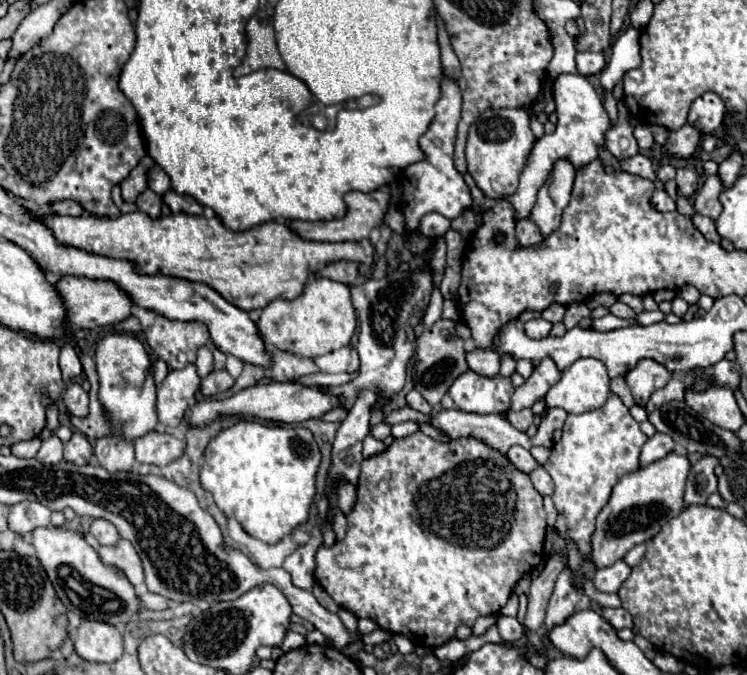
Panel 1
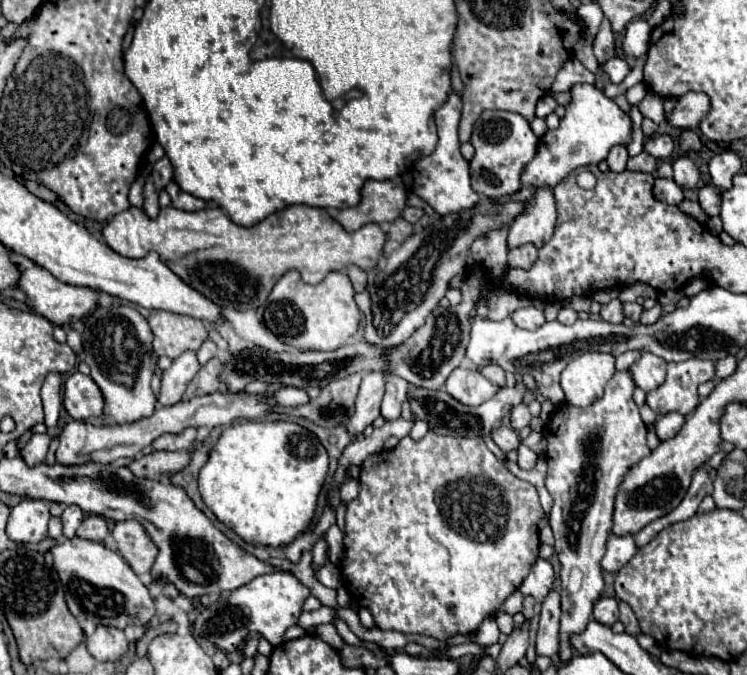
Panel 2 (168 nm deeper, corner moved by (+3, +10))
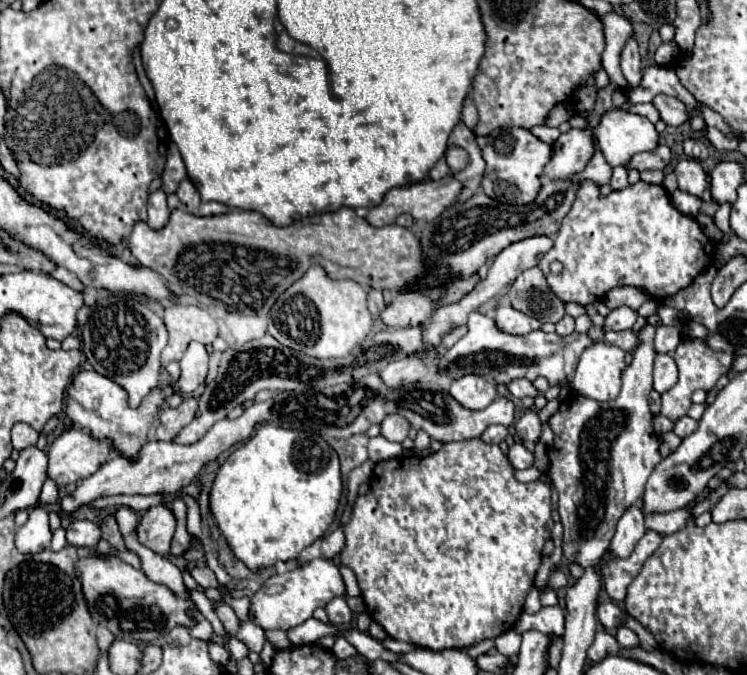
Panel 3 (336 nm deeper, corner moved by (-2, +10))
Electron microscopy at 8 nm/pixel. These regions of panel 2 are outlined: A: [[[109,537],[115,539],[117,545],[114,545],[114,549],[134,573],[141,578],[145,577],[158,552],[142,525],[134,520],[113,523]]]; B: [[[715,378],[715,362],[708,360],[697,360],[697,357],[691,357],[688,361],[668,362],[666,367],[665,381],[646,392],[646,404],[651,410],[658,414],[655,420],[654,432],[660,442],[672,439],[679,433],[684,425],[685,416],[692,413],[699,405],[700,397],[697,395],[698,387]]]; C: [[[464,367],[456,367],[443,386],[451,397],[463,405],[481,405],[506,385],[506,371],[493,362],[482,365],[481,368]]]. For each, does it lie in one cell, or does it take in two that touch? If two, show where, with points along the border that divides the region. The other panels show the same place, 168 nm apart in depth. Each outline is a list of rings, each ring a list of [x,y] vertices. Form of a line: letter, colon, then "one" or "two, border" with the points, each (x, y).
A: one
B: two, border (658, 415), (675, 411), (680, 412), (684, 416)
C: two, border (478, 368), (485, 377), (494, 382), (499, 388)

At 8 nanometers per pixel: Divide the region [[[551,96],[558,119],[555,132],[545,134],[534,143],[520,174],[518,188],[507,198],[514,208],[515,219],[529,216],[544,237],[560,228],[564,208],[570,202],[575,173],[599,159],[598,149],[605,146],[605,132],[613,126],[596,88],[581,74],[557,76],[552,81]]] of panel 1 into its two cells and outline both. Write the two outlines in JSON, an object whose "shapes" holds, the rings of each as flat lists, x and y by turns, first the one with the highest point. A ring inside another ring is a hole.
{"shapes":[[[563,74,552,81,551,96,555,100,558,122,553,134,545,134,534,143,526,166,520,174,518,188,508,196,515,211,515,219,522,220,529,216,536,204,537,193,542,185,551,177,554,165,559,159,567,159,576,172,581,171,591,161,599,159,600,147,605,146,605,132,612,128,613,123,604,108,596,88,589,78,581,74]],[[559,159,551,177,537,193,536,204,529,217,544,237,560,228,564,208,570,202,575,173,567,159]]]}

